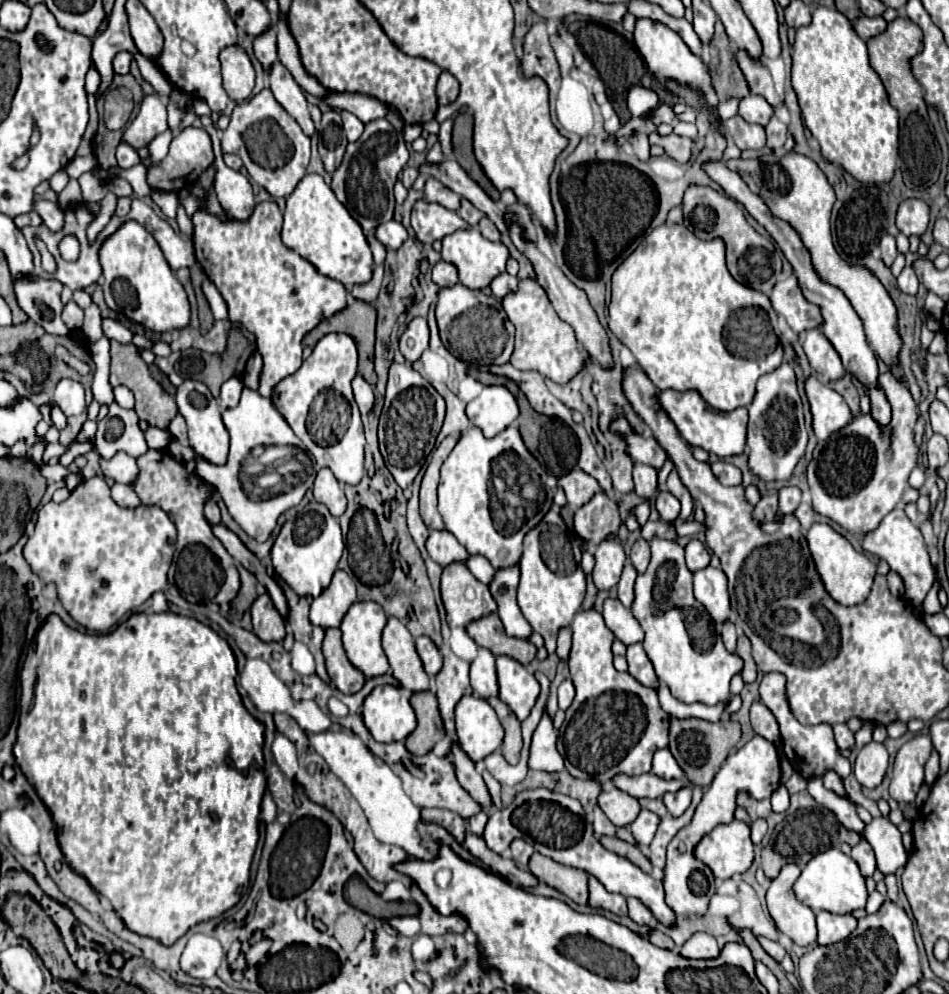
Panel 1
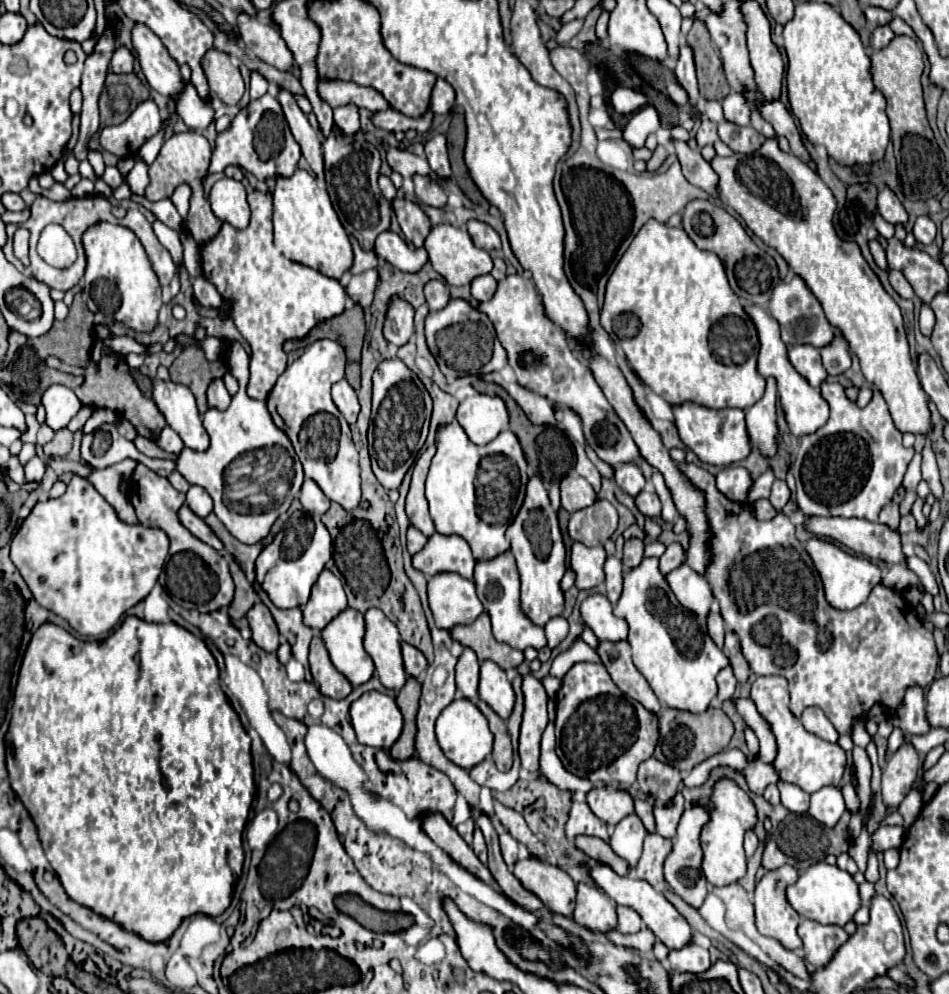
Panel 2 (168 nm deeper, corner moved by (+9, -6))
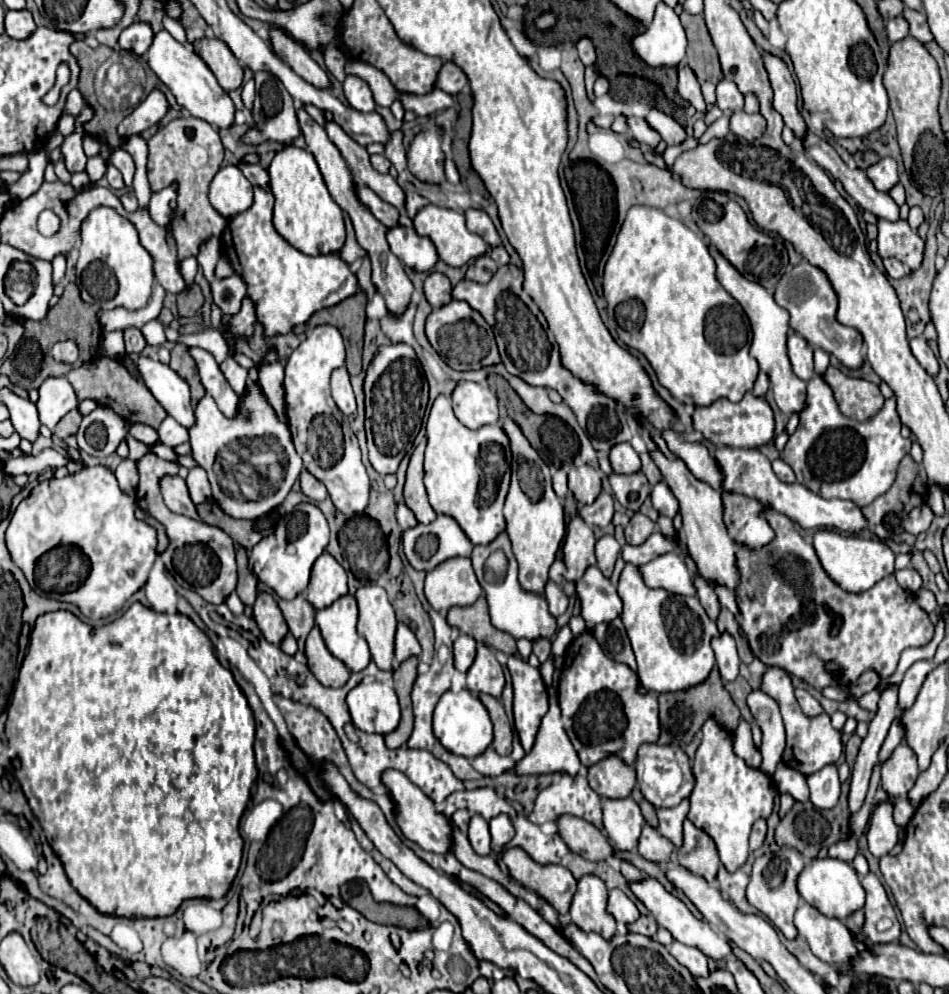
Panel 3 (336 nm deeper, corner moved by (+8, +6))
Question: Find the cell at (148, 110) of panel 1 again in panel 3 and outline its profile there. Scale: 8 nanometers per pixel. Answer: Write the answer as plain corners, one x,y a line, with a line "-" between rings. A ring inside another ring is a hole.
157,88
129,114
121,120
117,132
123,140
127,140
133,134
141,134
143,130
155,126
167,112
167,100
163,96
163,92
159,92

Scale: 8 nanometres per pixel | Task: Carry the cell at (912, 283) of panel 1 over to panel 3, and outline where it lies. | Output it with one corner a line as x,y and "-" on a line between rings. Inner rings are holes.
885,258
883,264
885,264
885,270
887,270
887,276
891,276
891,278
903,278
903,276
909,274
909,270
895,258

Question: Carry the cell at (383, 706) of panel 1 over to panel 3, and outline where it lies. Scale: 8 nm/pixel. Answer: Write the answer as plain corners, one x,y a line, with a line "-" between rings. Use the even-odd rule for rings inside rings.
361,682
347,694
347,706
355,728
369,734
389,734
399,724
399,702
391,686

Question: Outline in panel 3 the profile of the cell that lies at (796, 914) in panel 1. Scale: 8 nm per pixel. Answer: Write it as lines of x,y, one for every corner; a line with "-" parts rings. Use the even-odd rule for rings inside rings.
781,848
777,854
767,852
763,856
759,856
753,864
753,872
751,872
751,882
747,886
747,900
751,906
755,906
761,914
765,914
771,924
775,924
783,936
787,940
793,940
797,936
797,928
793,926
793,914
799,906
799,892
795,888
797,876
803,870
803,858
795,848

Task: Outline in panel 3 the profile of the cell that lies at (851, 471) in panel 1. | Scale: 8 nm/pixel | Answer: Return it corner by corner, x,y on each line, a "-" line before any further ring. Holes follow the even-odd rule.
823,376
807,382
807,408
799,416
799,428
789,438
781,458
793,468
799,484
823,498
847,498
859,506
871,504
891,488
901,458
911,450
911,440
901,436
895,398
887,398
873,418
859,422
837,408
833,390

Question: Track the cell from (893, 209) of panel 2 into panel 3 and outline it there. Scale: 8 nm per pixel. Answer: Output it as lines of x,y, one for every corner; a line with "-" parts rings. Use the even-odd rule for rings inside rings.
883,158
875,166
867,168
867,176
879,192
889,192
899,182
897,164
893,158

